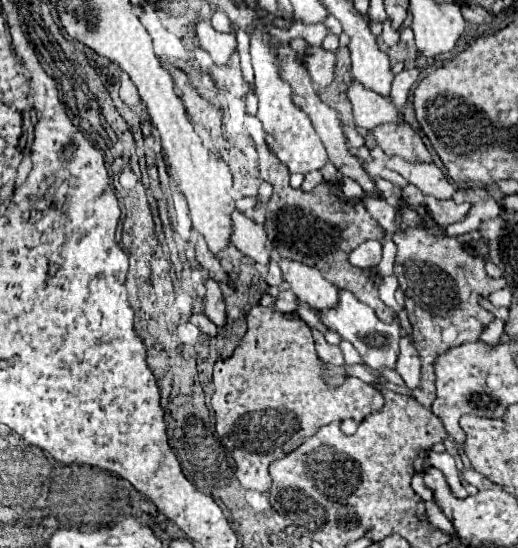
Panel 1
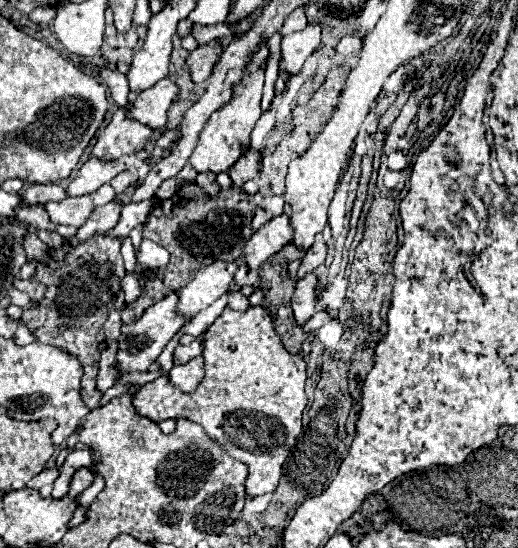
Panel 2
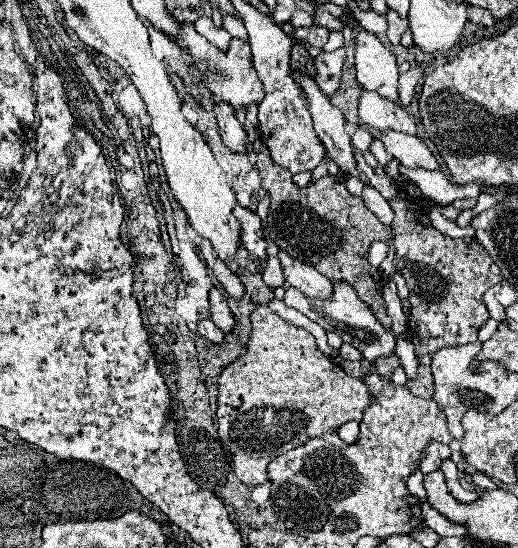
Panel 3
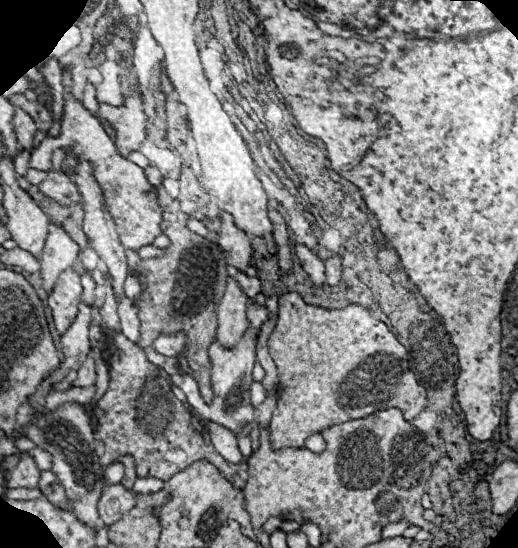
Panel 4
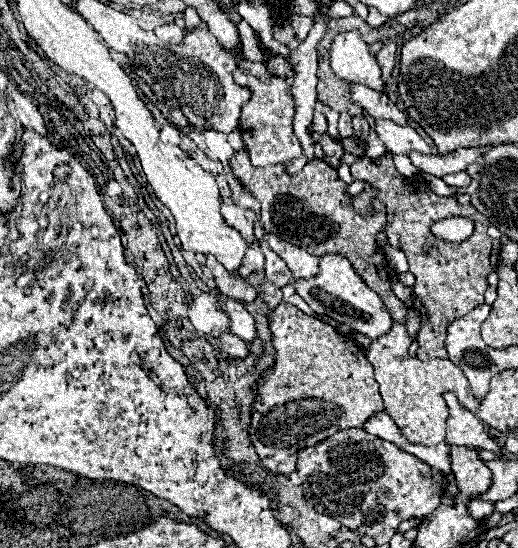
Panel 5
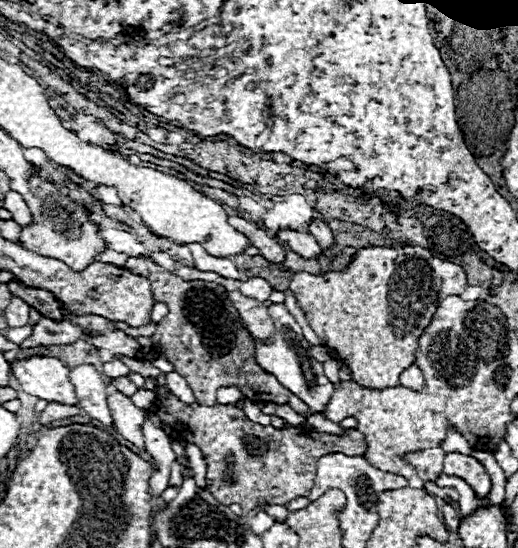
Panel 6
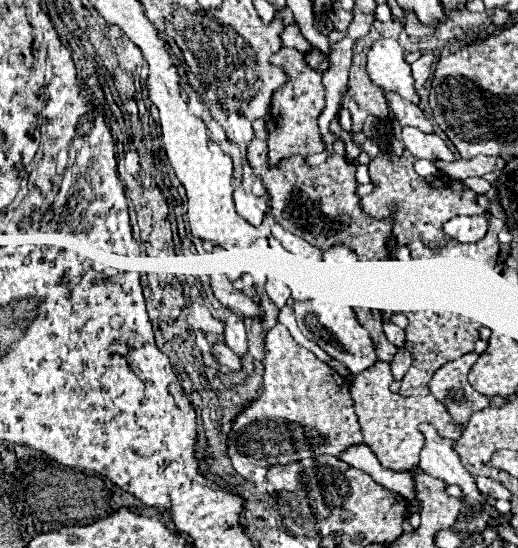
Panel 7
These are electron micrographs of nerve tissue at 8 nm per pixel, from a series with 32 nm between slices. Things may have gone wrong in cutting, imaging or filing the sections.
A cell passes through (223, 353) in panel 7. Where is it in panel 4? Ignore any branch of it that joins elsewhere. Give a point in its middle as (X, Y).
(332, 268)

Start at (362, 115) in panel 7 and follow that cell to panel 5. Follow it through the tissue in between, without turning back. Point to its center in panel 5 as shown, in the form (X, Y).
(332, 116)

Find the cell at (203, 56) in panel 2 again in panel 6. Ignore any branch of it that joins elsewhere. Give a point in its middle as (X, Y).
(45, 333)

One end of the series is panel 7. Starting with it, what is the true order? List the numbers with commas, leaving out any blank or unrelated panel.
7, 5, 6, 3, 4, 1, 2

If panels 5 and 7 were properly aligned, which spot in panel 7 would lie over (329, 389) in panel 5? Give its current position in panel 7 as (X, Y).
(307, 416)

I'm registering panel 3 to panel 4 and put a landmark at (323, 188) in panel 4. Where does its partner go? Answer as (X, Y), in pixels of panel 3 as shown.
(151, 266)

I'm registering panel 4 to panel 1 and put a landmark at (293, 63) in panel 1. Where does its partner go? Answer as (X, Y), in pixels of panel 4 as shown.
(77, 160)

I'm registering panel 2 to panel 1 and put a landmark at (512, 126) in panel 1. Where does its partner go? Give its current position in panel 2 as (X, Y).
(5, 126)

